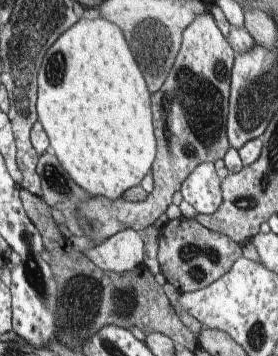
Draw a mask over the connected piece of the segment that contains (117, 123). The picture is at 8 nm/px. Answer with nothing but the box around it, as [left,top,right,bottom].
[38,17,155,200]

